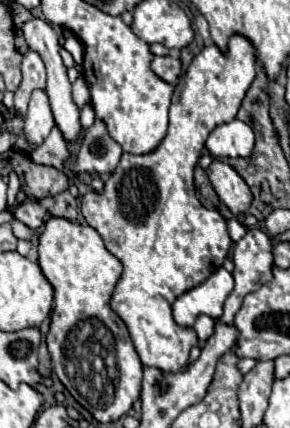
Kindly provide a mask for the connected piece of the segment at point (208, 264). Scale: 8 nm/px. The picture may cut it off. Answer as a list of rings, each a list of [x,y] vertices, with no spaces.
[[[233,34],[227,42],[227,50],[219,50],[215,44],[207,44],[189,64],[185,74],[179,78],[171,108],[169,108],[169,130],[161,144],[149,154],[129,154],[121,156],[117,168],[105,180],[105,188],[101,194],[87,192],[81,198],[81,214],[91,228],[95,228],[105,248],[115,254],[121,264],[123,272],[111,296],[111,308],[121,316],[127,324],[135,350],[145,366],[155,366],[165,372],[179,372],[183,364],[187,364],[189,350],[197,344],[197,334],[193,328],[181,328],[173,322],[171,304],[177,296],[199,286],[209,278],[209,274],[223,266],[233,240],[227,232],[227,222],[217,210],[207,210],[195,194],[193,184],[193,170],[205,148],[205,138],[209,132],[225,122],[231,122],[237,116],[237,110],[245,98],[247,88],[251,86],[257,74],[257,54],[253,44],[241,36]]]

